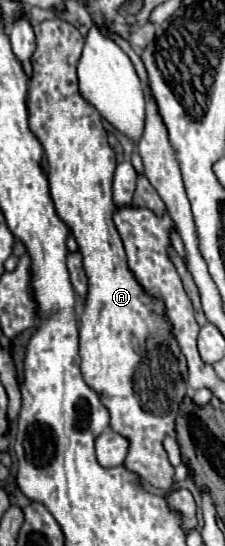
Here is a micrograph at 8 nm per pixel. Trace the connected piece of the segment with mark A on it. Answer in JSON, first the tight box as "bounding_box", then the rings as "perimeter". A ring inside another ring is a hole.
{"bounding_box":[28,18,198,530],"perimeter":[[[54,18],[54,20],[44,20],[40,22],[38,26],[34,26],[34,34],[36,34],[36,52],[32,56],[32,66],[34,66],[34,74],[30,78],[30,96],[28,96],[28,112],[30,112],[30,130],[36,134],[36,138],[40,140],[40,144],[44,146],[44,152],[46,152],[46,160],[48,160],[48,180],[50,180],[50,194],[52,194],[52,200],[54,200],[54,206],[56,206],[56,214],[62,218],[62,222],[70,228],[72,236],[76,238],[78,242],[78,250],[82,254],[82,262],[84,262],[84,272],[88,276],[88,294],[86,294],[86,300],[84,300],[84,312],[80,316],[80,358],[82,358],[82,364],[80,364],[80,370],[82,370],[82,376],[86,380],[86,384],[90,388],[94,388],[98,394],[100,394],[100,400],[102,404],[108,408],[110,412],[110,426],[114,432],[126,436],[130,440],[130,452],[126,456],[126,462],[124,466],[132,472],[136,472],[142,480],[146,480],[148,484],[152,484],[154,488],[174,488],[174,492],[170,494],[168,498],[168,504],[178,510],[182,514],[182,520],[184,520],[184,530],[190,530],[194,526],[198,526],[196,522],[196,504],[194,504],[194,498],[188,490],[180,490],[174,486],[172,482],[172,474],[174,474],[174,468],[170,466],[168,462],[168,456],[162,448],[162,440],[164,436],[168,436],[172,430],[174,430],[174,420],[176,420],[176,414],[180,410],[180,404],[182,400],[186,398],[186,392],[188,392],[188,370],[186,370],[186,358],[182,358],[182,350],[174,338],[174,334],[170,334],[170,318],[166,318],[166,304],[160,300],[160,298],[154,298],[150,294],[146,294],[146,290],[142,290],[140,282],[134,278],[132,270],[128,268],[128,262],[126,262],[126,252],[124,252],[124,244],[122,244],[122,238],[114,226],[114,212],[116,212],[116,206],[112,202],[112,176],[114,176],[114,170],[116,170],[116,154],[114,150],[108,146],[108,140],[106,140],[106,130],[104,130],[104,124],[102,124],[102,116],[80,96],[78,92],[78,78],[76,78],[76,64],[78,64],[78,58],[80,58],[80,52],[82,52],[82,46],[84,46],[84,36],[80,34],[80,30],[76,26],[72,26],[70,22],[66,20],[60,20],[60,18]]]}

